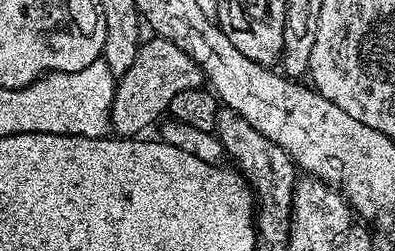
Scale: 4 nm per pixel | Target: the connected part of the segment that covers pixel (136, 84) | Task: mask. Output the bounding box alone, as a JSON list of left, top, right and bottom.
[110,36,205,137]

